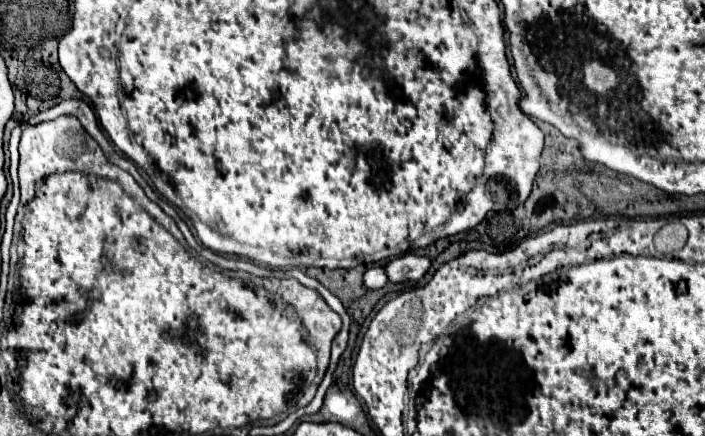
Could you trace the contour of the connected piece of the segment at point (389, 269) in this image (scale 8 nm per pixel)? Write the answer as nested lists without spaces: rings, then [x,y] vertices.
[[[406,252],[386,264],[386,274],[390,282],[406,282],[406,280],[420,280],[432,266],[428,256],[420,256],[414,252]]]

